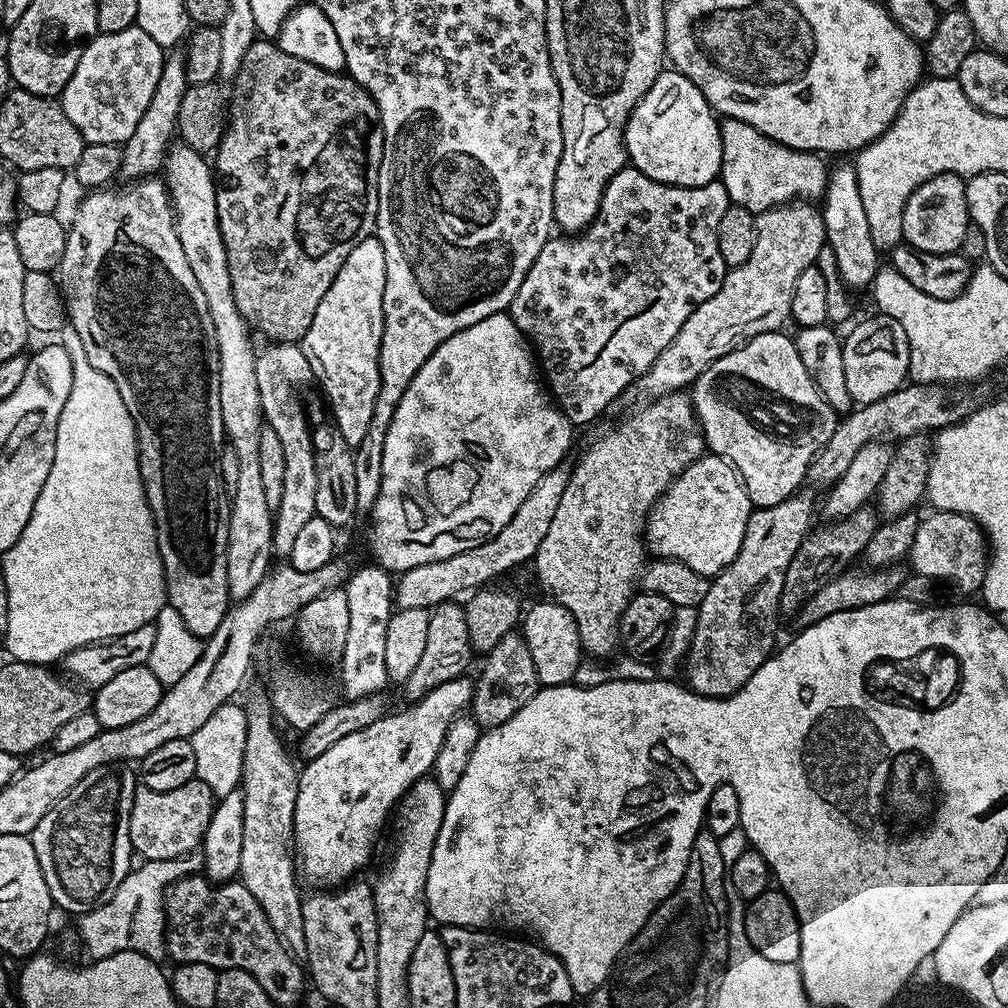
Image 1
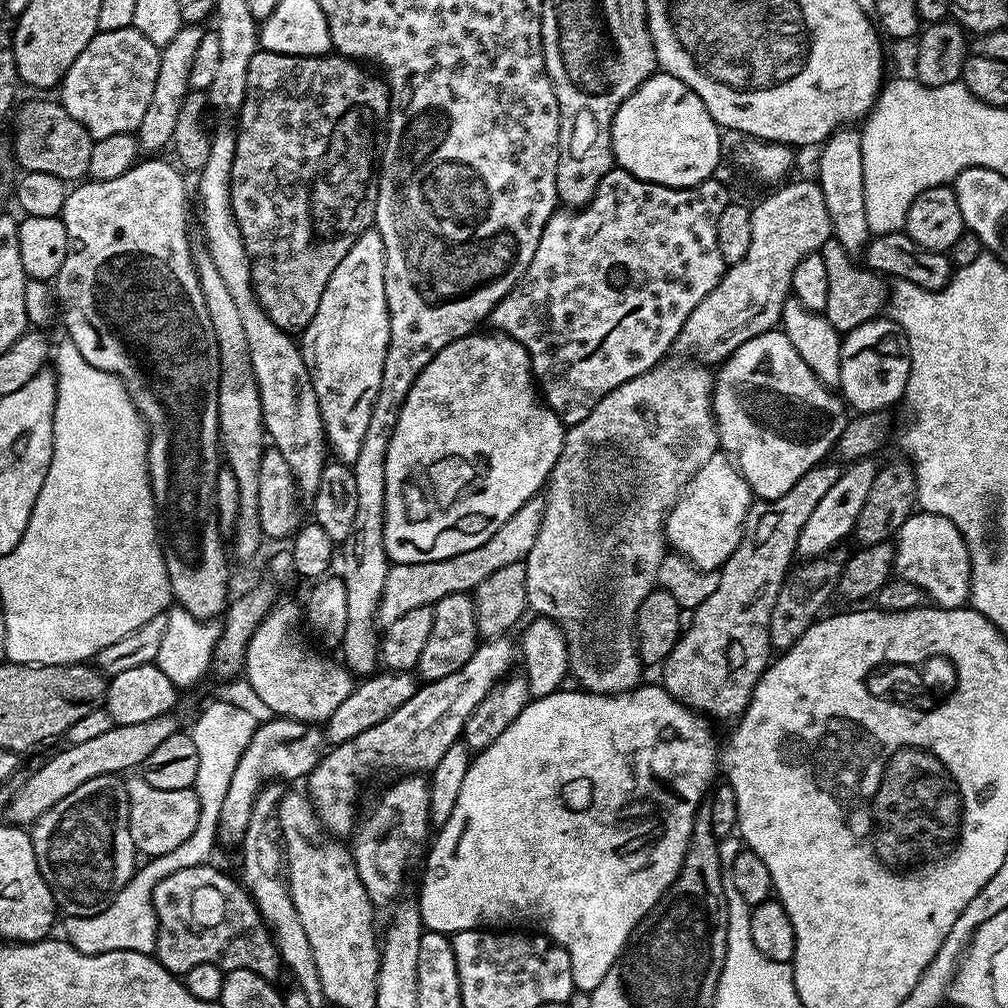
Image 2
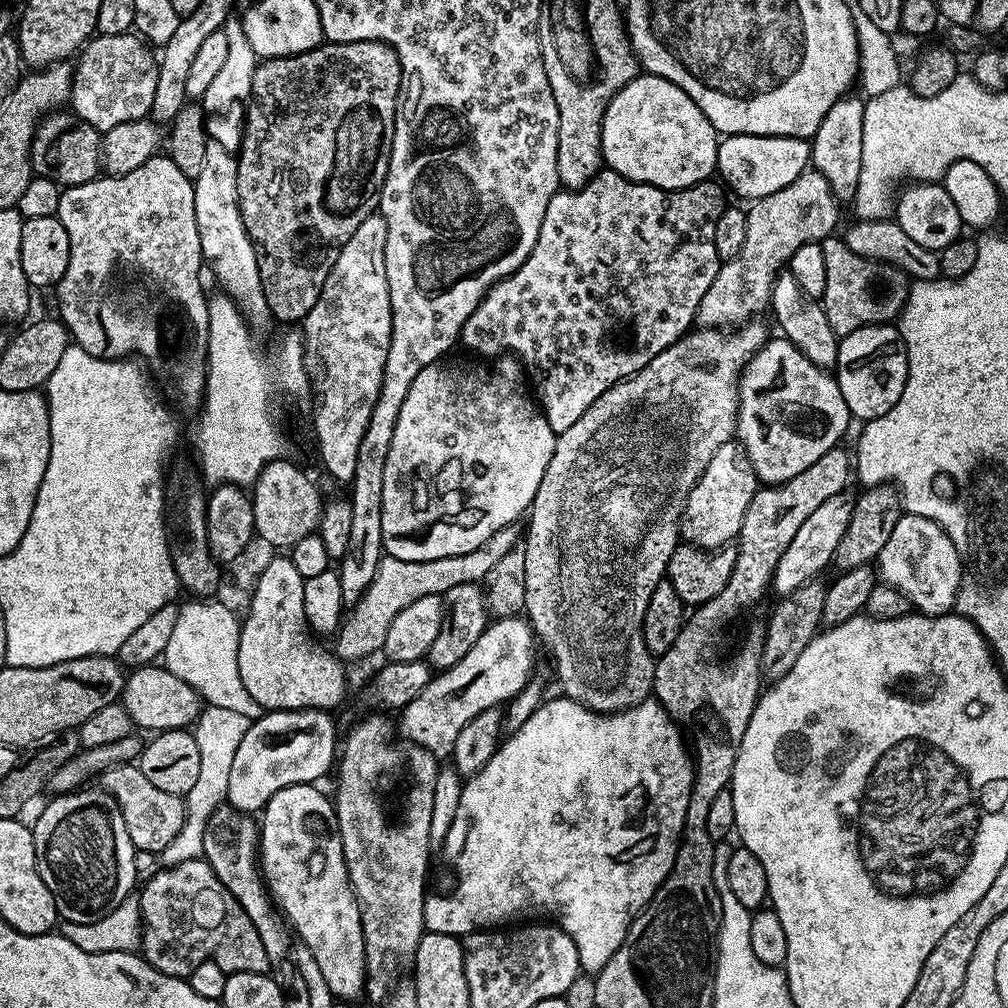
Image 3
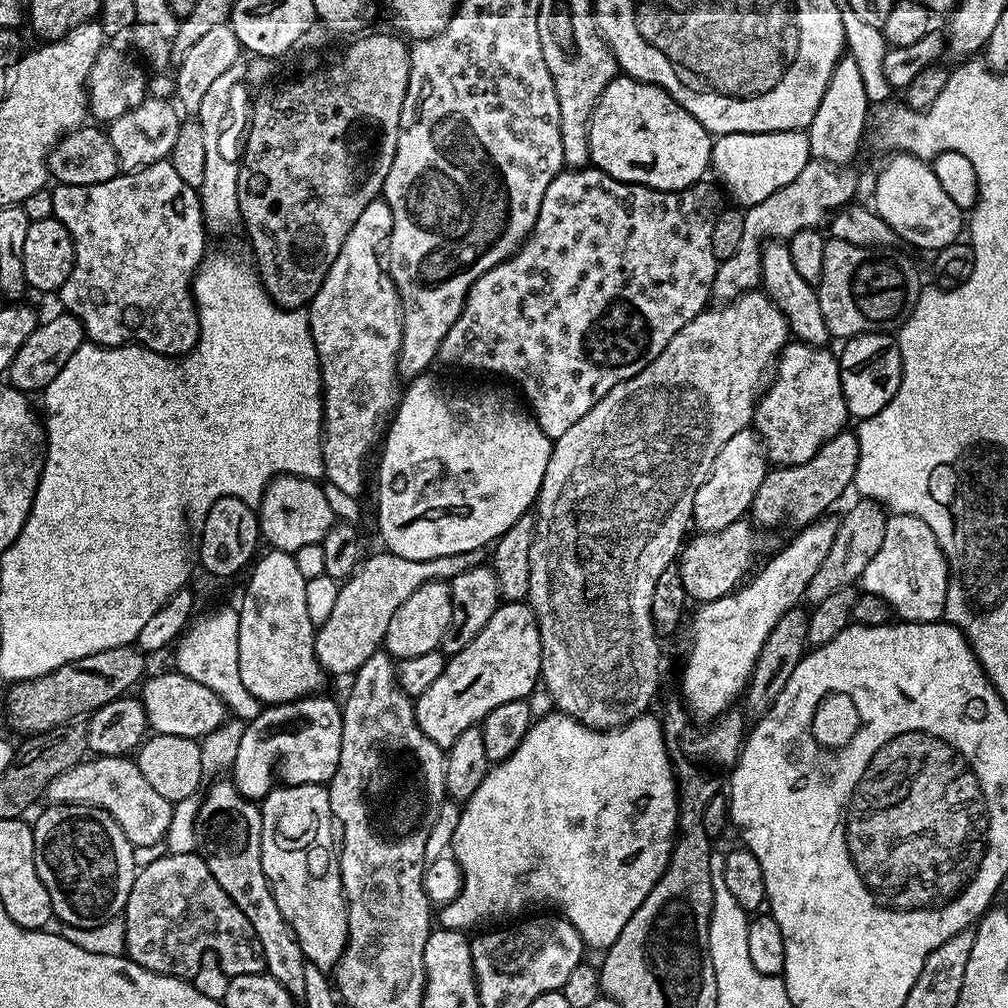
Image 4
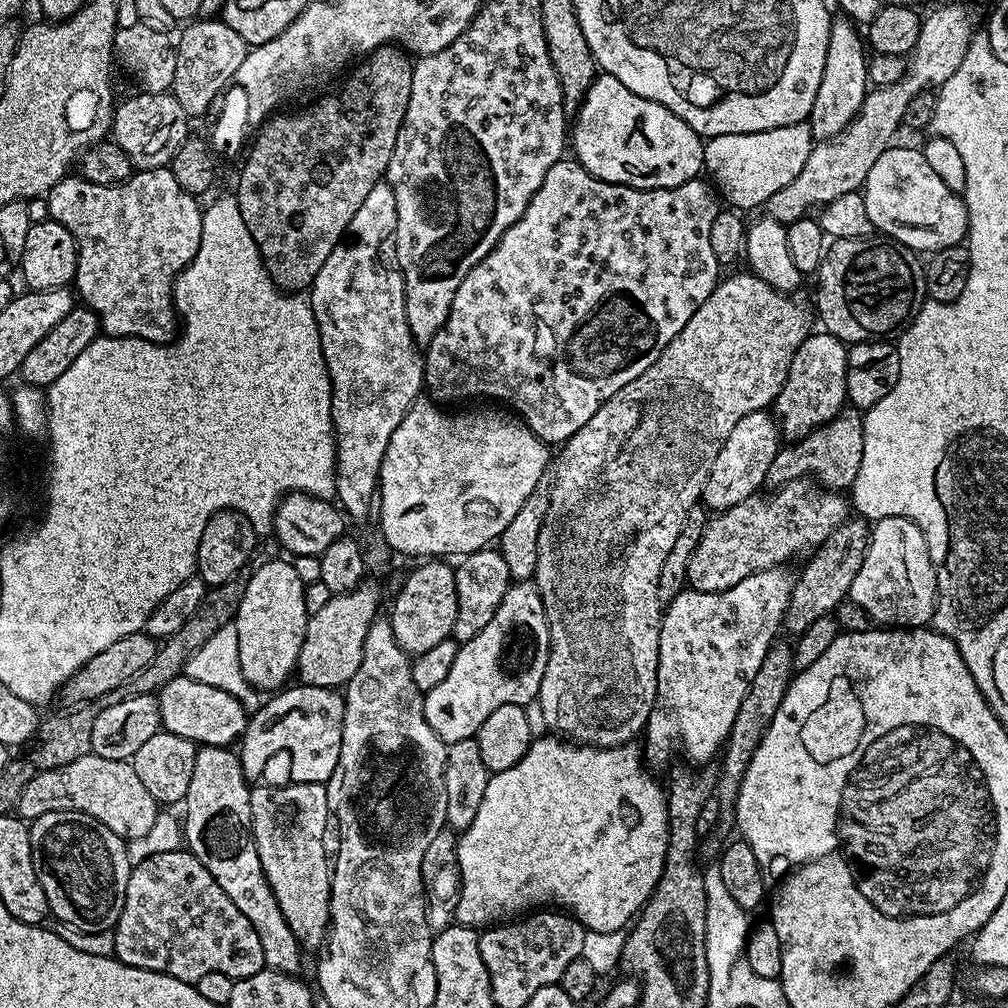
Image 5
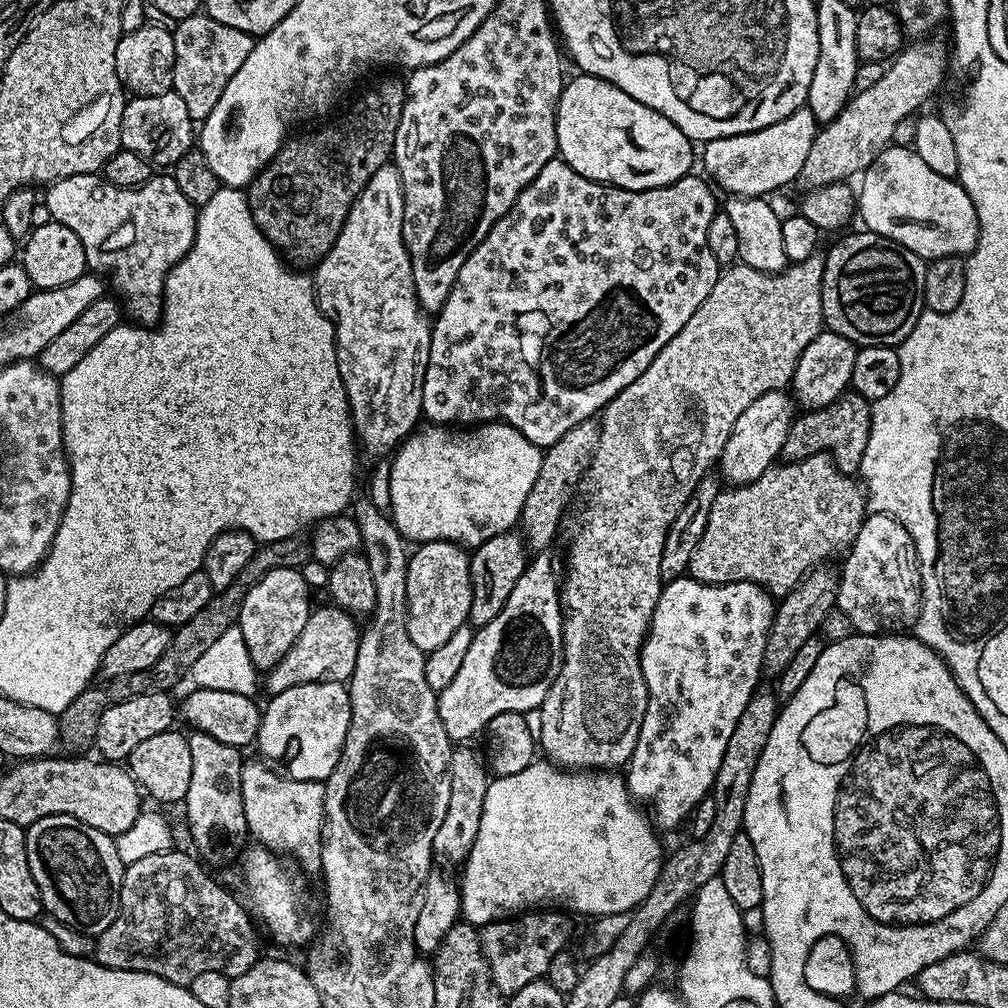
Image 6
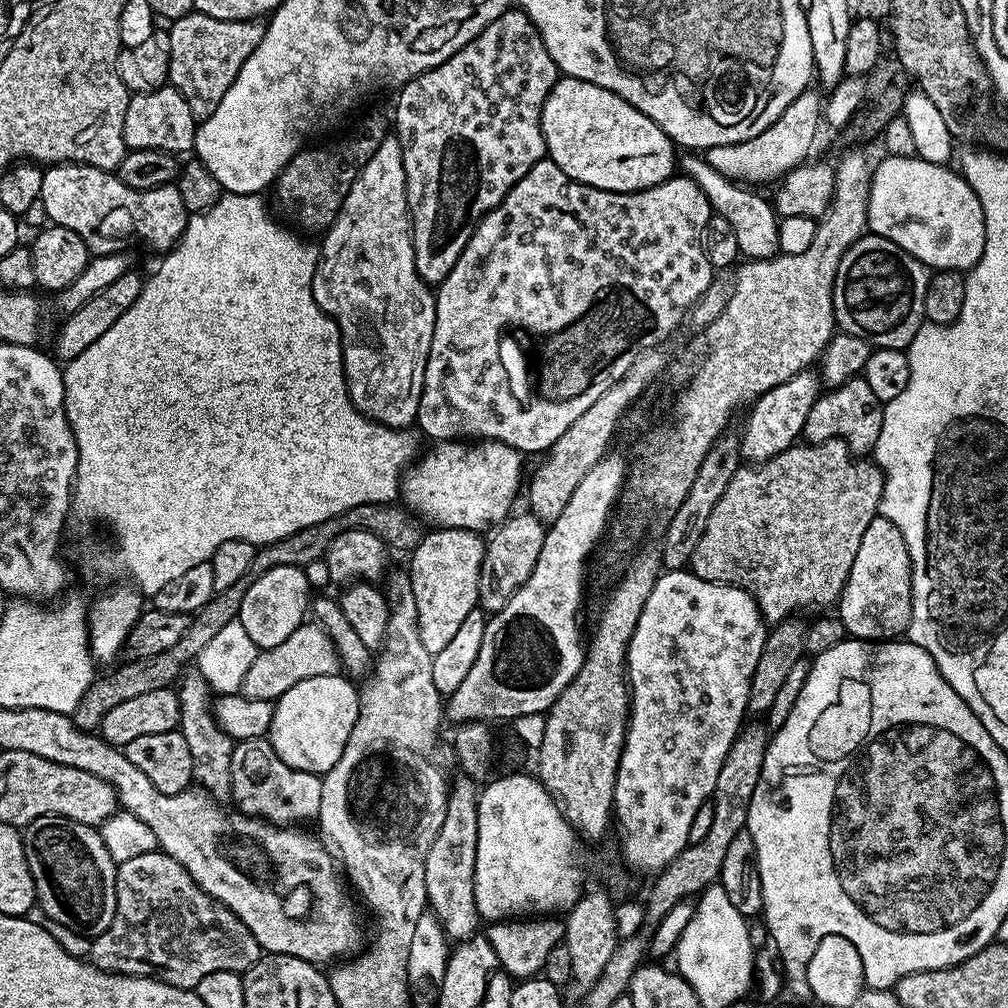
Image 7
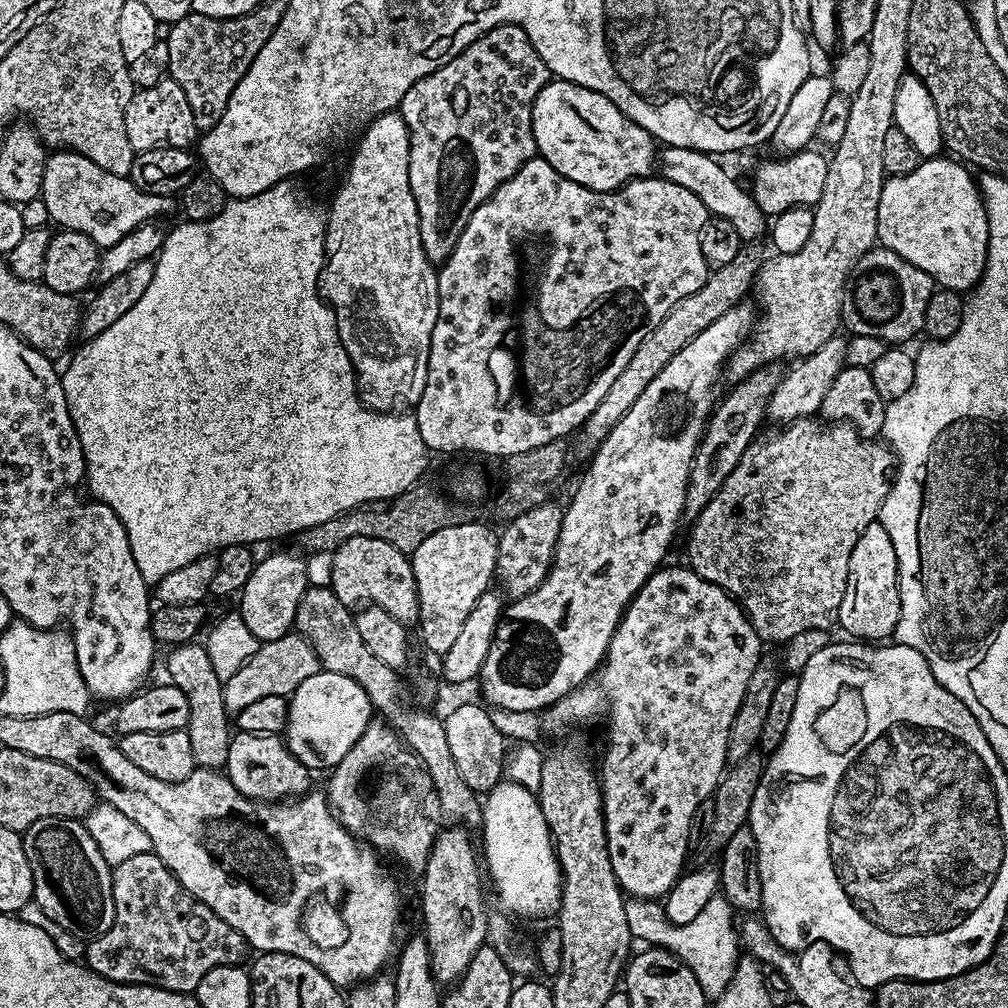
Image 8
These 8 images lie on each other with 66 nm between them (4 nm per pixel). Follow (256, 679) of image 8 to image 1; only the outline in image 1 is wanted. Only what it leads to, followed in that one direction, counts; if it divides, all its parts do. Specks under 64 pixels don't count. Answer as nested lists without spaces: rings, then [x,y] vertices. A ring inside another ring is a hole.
[[[561,466],[551,468],[542,478],[538,478],[538,486],[526,494],[526,502],[514,510],[514,518],[498,530],[485,544],[474,546],[470,550],[462,550],[462,554],[454,554],[454,558],[442,558],[438,562],[426,562],[426,566],[414,566],[410,570],[399,573],[394,584],[394,604],[397,609],[418,610],[433,609],[447,600],[456,600],[459,592],[471,594],[477,588],[491,585],[503,572],[508,572],[518,564],[524,564],[535,557],[538,546],[542,546],[542,538],[546,538],[546,530],[550,530],[550,518],[554,518],[554,510],[558,510],[558,501],[562,498],[562,490],[568,481],[569,469]]]

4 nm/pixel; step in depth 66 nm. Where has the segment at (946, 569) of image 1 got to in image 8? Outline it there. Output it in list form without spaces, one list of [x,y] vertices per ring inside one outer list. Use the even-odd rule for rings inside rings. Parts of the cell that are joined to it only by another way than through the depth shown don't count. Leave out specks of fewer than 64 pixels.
[[[877,522],[862,530],[862,538],[858,538],[854,554],[850,554],[846,594],[842,598],[838,624],[857,641],[884,642],[895,633],[899,617],[900,566],[890,534]]]

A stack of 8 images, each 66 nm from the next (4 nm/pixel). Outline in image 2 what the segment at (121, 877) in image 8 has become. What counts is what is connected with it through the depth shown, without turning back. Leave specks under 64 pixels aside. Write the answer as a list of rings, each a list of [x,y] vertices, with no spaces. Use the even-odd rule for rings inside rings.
[[[211,863],[202,866],[190,866],[186,870],[177,870],[170,878],[162,878],[154,886],[154,914],[156,915],[156,961],[173,974],[183,974],[199,964],[213,964],[224,972],[230,970],[250,970],[262,978],[276,982],[282,973],[280,952],[276,941],[260,911],[256,908],[247,889],[239,879],[231,880],[224,872],[212,868]]]

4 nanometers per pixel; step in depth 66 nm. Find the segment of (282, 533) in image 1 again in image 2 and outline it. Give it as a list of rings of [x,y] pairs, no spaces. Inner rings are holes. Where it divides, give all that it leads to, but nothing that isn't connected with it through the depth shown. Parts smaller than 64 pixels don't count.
[[[217,125],[212,134],[206,166],[196,178],[200,224],[206,240],[204,247],[214,260],[214,266],[218,267],[218,274],[225,280],[230,296],[234,298],[234,306],[237,307],[238,318],[241,319],[242,330],[246,334],[248,360],[259,388],[265,433],[272,446],[289,463],[297,489],[301,493],[313,494],[319,487],[323,468],[328,462],[327,436],[317,395],[314,394],[312,379],[299,345],[289,333],[274,326],[253,289],[252,268],[249,266],[244,240],[238,230],[230,202],[230,170],[233,168],[235,149],[235,127],[232,125],[228,130],[221,130]]]

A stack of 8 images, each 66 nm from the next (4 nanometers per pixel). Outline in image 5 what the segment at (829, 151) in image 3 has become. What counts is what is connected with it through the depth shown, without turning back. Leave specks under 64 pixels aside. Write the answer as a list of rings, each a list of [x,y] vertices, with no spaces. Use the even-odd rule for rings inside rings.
[[[847,18],[839,19],[833,19],[828,25],[826,70],[820,72],[818,94],[814,94],[812,112],[806,121],[812,130],[812,139],[816,142],[841,136],[850,126],[852,119],[860,113],[862,102],[870,91],[869,57],[864,56],[866,42],[862,37],[861,29]]]

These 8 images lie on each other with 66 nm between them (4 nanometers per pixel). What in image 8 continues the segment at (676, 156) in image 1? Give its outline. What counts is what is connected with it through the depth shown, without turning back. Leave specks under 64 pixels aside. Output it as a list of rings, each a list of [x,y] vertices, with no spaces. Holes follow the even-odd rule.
[[[549,79],[548,85],[536,95],[536,101],[532,107],[532,133],[536,139],[536,151],[539,159],[550,162],[550,166],[554,166],[554,170],[558,170],[558,174],[570,178],[570,182],[578,182],[590,190],[598,190],[599,192],[612,192],[614,189],[623,186],[623,184],[629,184],[632,180],[638,180],[649,175],[658,160],[657,141],[652,139],[652,135],[645,128],[638,126],[635,120],[626,118],[626,114],[622,114],[622,110],[618,110],[618,106],[614,106],[614,102],[610,102],[610,98],[606,98],[589,88],[578,86],[572,83],[571,80]]]

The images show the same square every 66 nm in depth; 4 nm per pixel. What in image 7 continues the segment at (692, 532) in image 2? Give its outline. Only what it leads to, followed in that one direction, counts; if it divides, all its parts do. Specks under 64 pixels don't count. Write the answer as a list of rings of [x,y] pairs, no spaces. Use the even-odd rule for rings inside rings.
[[[815,371],[799,372],[794,378],[782,382],[782,386],[774,386],[774,390],[766,390],[751,405],[752,413],[744,424],[744,432],[739,433],[740,454],[745,461],[753,465],[764,464],[770,458],[782,454],[801,439],[806,424],[806,414],[810,414],[810,406],[819,398],[822,381]]]

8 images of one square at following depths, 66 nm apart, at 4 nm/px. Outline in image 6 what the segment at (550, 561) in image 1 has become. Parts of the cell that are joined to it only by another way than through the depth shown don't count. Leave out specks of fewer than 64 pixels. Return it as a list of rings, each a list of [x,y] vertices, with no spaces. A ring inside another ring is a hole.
[[[817,254],[806,258],[801,264],[789,263],[783,272],[759,272],[750,266],[739,262],[725,267],[720,273],[718,282],[714,282],[714,290],[690,314],[690,322],[662,346],[662,350],[646,366],[646,370],[630,386],[626,386],[602,410],[599,417],[600,437],[598,446],[592,455],[592,463],[588,465],[579,485],[578,500],[584,505],[580,508],[580,521],[572,532],[572,545],[568,548],[568,569],[563,569],[562,583],[560,584],[560,613],[564,615],[564,662],[560,665],[560,673],[552,681],[546,698],[541,702],[538,711],[542,714],[542,734],[538,738],[538,748],[551,763],[565,770],[616,770],[627,765],[628,759],[634,754],[634,746],[638,742],[638,734],[642,730],[642,718],[646,718],[648,705],[648,691],[646,678],[642,674],[640,661],[640,647],[648,637],[648,627],[654,614],[654,606],[660,597],[662,581],[660,567],[662,566],[662,546],[666,542],[666,534],[678,518],[678,510],[686,506],[686,498],[694,494],[700,485],[700,479],[713,471],[719,461],[722,450],[726,446],[726,438],[730,438],[730,430],[734,430],[734,422],[742,415],[742,410],[750,406],[762,394],[778,392],[787,389],[792,382],[792,375],[796,369],[798,358],[814,338],[824,328],[822,314],[822,276],[824,274],[823,255]]]

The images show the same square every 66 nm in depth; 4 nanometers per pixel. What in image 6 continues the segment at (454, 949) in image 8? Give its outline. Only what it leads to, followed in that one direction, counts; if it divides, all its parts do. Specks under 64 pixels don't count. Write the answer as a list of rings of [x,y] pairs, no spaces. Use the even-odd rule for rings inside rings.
[[[468,746],[453,747],[452,756],[448,760],[448,781],[450,782],[450,802],[446,805],[446,818],[442,818],[442,826],[438,826],[438,834],[434,834],[433,853],[456,866],[463,865],[474,846],[474,838],[478,838],[478,822],[482,822],[482,806],[486,802],[486,790],[490,783],[490,772],[485,761],[475,756]]]

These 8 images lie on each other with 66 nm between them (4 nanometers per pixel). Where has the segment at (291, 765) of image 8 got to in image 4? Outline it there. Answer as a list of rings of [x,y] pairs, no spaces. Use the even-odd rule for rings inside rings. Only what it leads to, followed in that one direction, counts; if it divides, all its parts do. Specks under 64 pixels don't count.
[[[290,784],[273,787],[260,804],[262,814],[262,870],[270,882],[270,890],[274,894],[274,902],[278,902],[278,910],[282,910],[282,918],[292,927],[298,946],[302,946],[302,954],[307,963],[318,966],[323,972],[331,973],[344,956],[348,941],[348,899],[344,897],[344,887],[340,877],[340,858],[338,855],[338,836],[334,831],[332,807],[328,801],[328,789],[324,784]]]

